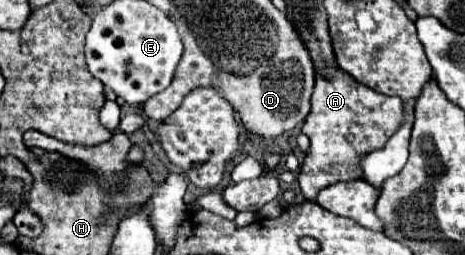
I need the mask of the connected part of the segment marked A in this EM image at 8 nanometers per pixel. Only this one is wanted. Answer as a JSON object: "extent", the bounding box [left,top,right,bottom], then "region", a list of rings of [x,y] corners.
{"extent":[299,68,403,200],"region":[[[335,68],[331,76],[319,76],[315,74],[315,90],[311,96],[311,112],[303,122],[303,132],[311,140],[311,150],[305,156],[305,162],[299,172],[299,186],[305,200],[315,200],[317,192],[325,186],[347,182],[359,178],[359,156],[365,156],[367,152],[379,150],[385,146],[385,142],[391,138],[391,134],[401,126],[403,122],[403,100],[397,96],[385,96],[379,92],[373,92],[371,88],[359,84],[349,76],[347,72]]]}

